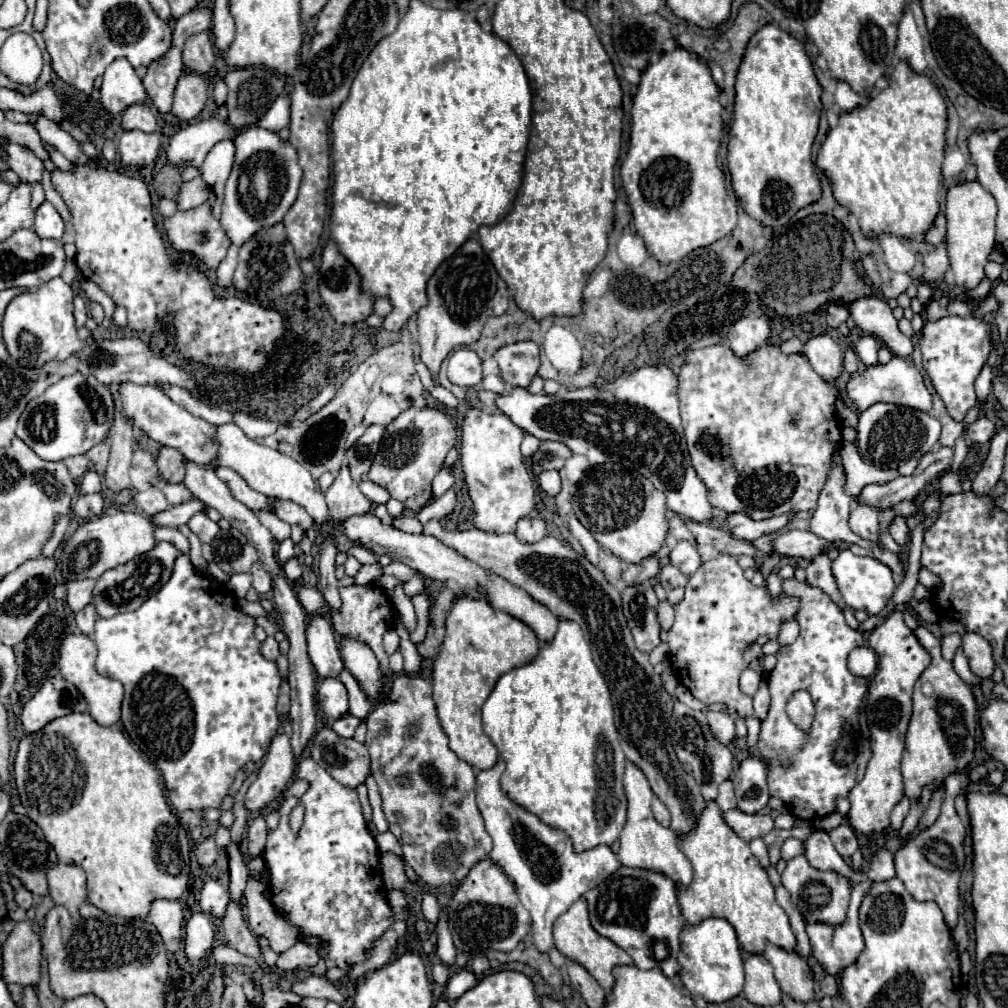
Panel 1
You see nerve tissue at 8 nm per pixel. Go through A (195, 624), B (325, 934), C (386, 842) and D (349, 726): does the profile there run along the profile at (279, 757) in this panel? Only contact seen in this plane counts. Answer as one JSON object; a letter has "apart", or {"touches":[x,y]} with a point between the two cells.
{"A":{"touches":[273,737]},"B":{"touches":[296,769]},"C":"apart","D":"apart"}

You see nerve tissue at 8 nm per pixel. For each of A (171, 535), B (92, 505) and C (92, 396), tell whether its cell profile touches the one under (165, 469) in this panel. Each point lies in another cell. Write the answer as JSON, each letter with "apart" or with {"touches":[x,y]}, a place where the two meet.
{"A":"apart","B":"apart","C":"apart"}

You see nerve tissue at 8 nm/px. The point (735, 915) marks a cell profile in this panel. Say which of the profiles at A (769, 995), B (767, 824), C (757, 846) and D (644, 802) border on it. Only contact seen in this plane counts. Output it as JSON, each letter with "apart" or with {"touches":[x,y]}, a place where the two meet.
{"A":{"touches":[753,953]},"B":{"touches":[732,829]},"C":{"touches":[756,858]},"D":{"touches":[687,859]}}

